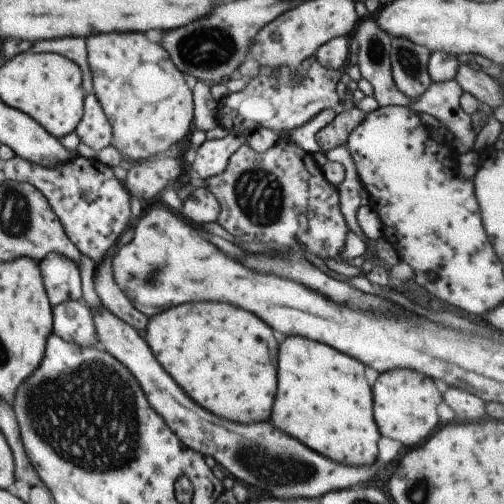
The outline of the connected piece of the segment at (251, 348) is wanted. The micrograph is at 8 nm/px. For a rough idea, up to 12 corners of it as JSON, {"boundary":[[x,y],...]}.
{"boundary":[[191,302],[144,341],[201,408],[267,420],[277,340],[251,312]]}

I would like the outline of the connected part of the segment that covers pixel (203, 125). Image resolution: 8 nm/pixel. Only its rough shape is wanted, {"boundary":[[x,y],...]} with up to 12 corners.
{"boundary":[[197,80],[192,89],[193,129],[218,124],[219,103],[210,86]]}

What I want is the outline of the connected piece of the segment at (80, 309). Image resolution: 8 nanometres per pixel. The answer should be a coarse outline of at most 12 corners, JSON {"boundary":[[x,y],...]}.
{"boundary":[[80,298],[52,308],[52,332],[80,347],[97,346]]}

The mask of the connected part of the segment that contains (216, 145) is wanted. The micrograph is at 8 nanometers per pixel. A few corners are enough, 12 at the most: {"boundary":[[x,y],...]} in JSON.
{"boundary":[[233,134],[204,139],[190,166],[199,178],[223,172],[237,147]]}

